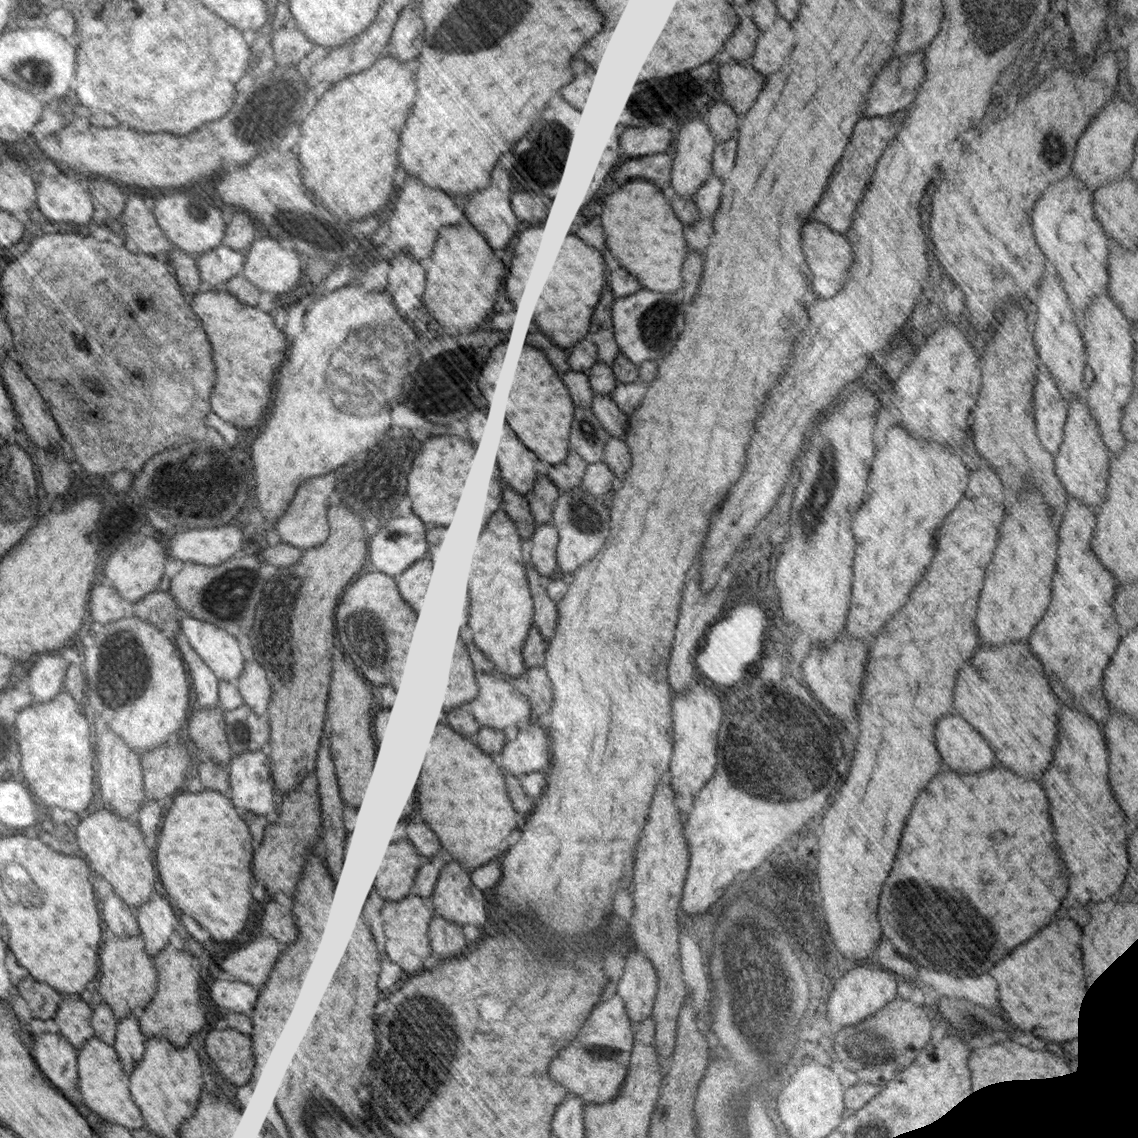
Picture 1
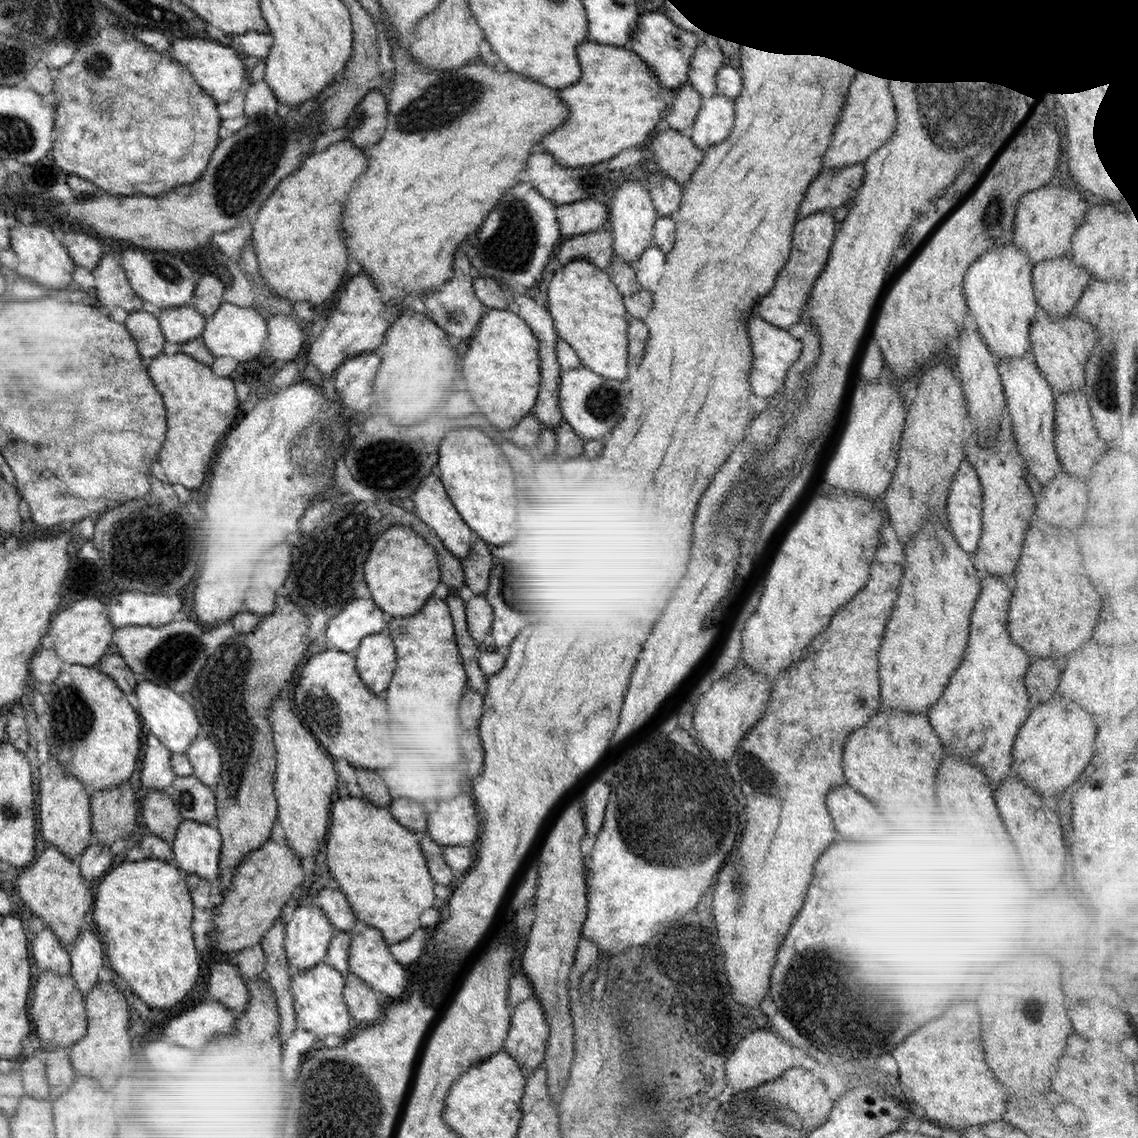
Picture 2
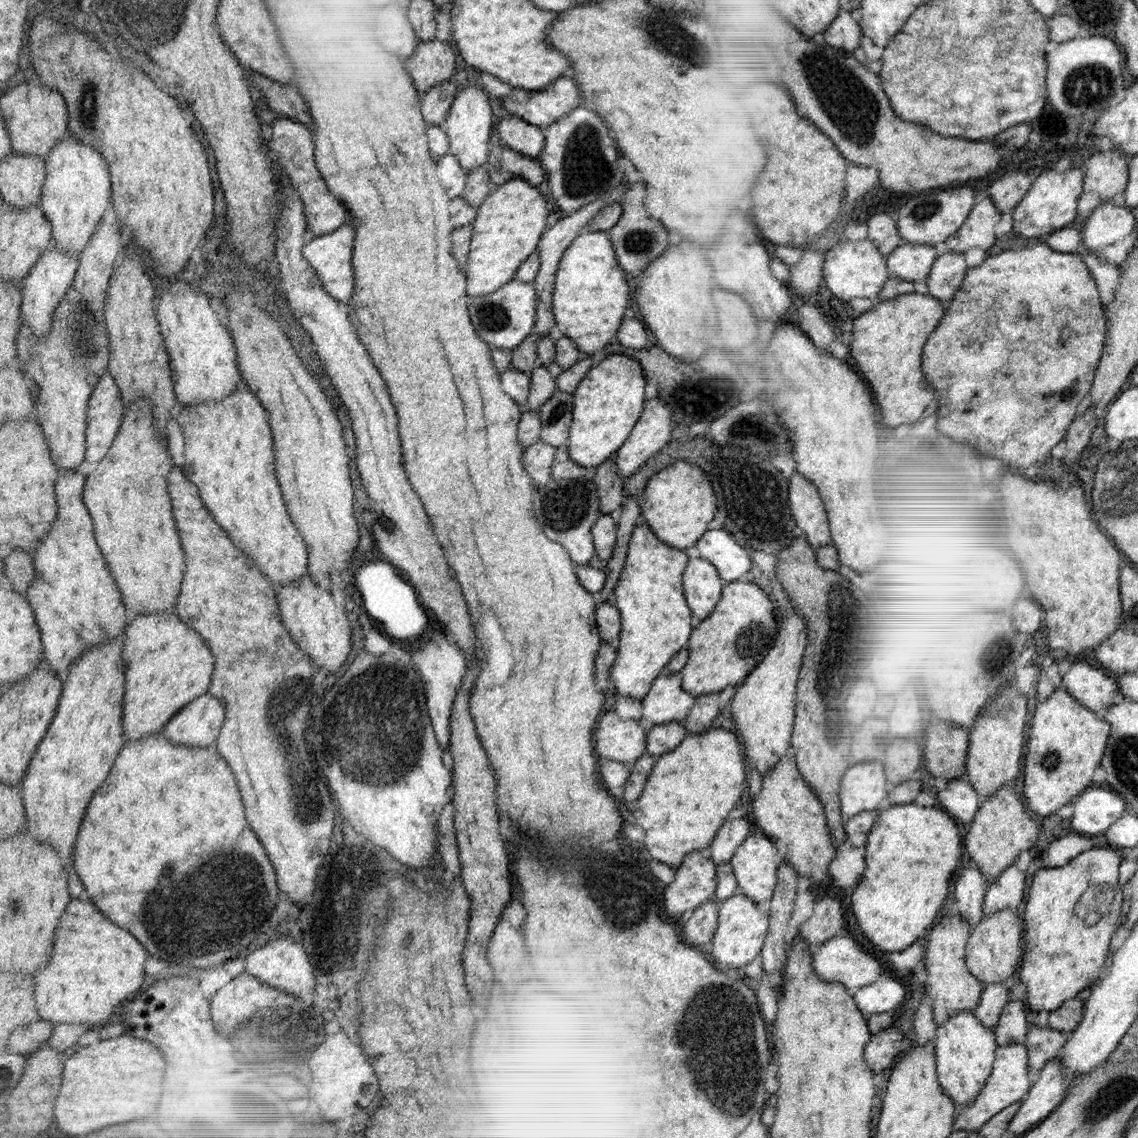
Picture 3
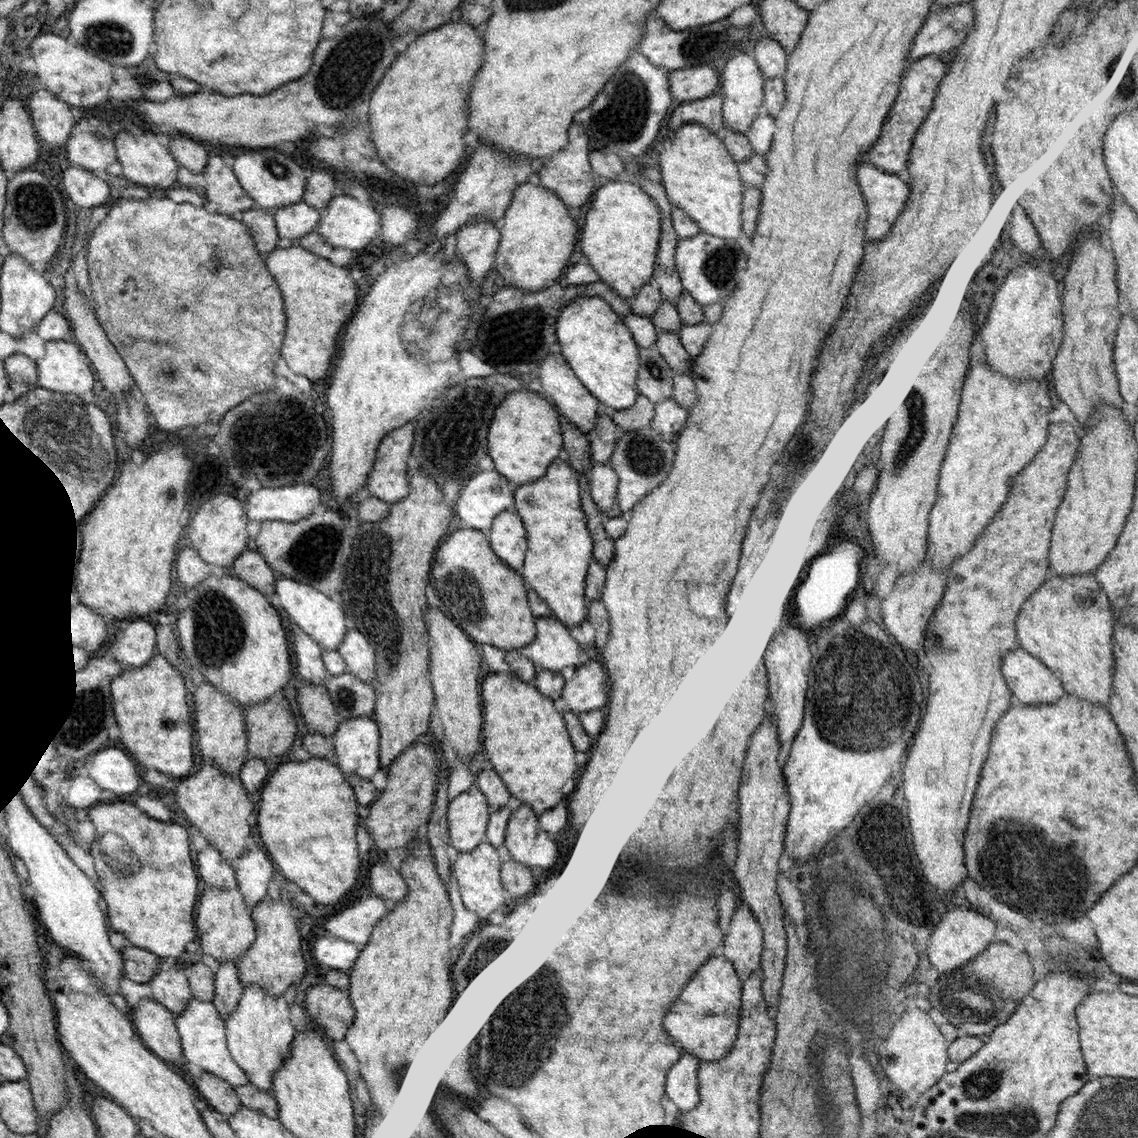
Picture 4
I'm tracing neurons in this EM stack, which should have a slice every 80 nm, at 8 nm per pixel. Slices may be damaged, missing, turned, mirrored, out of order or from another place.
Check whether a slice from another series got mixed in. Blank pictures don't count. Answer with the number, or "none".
none

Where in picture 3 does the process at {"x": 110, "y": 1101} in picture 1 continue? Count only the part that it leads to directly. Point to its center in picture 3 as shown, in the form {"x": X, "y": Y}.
{"x": 1008, "y": 1080}

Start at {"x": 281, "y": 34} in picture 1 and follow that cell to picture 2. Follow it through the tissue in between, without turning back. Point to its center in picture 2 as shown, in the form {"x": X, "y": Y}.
{"x": 313, "y": 33}

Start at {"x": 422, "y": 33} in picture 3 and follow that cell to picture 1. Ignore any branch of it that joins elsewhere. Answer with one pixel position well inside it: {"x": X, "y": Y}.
{"x": 741, "y": 47}

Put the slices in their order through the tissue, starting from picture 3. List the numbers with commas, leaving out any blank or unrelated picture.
3, 2, 4, 1

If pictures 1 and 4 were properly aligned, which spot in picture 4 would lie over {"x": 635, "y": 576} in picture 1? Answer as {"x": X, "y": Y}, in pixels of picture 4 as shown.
{"x": 696, "y": 515}

